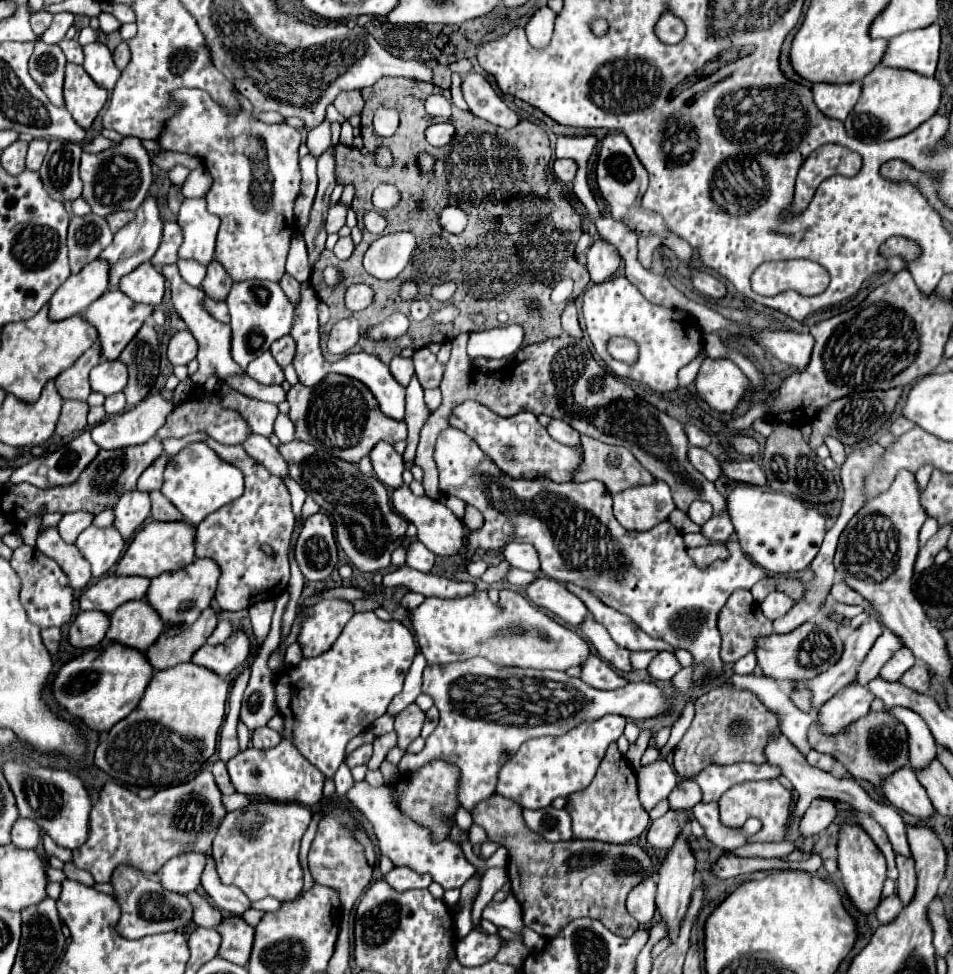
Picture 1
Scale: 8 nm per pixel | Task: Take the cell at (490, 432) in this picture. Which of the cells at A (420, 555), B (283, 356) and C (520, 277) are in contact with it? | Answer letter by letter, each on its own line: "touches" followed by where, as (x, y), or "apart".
A: apart
B: apart
C: apart

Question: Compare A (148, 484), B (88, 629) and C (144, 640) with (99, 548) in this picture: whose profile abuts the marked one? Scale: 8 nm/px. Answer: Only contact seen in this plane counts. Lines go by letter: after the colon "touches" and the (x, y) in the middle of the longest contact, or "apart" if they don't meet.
A: apart
B: apart
C: apart

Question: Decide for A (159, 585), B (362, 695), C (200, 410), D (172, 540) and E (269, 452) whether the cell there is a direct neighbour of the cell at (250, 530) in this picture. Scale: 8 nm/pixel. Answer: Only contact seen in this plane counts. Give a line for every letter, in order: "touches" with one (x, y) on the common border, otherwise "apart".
A: touches (217, 570)
B: apart
C: touches (221, 443)
D: touches (193, 543)
E: touches (261, 463)

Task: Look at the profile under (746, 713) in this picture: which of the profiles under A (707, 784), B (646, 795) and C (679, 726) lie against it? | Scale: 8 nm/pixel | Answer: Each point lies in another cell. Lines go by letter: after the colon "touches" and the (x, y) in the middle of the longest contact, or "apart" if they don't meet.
A: touches (729, 765)
B: touches (673, 768)
C: touches (685, 731)

